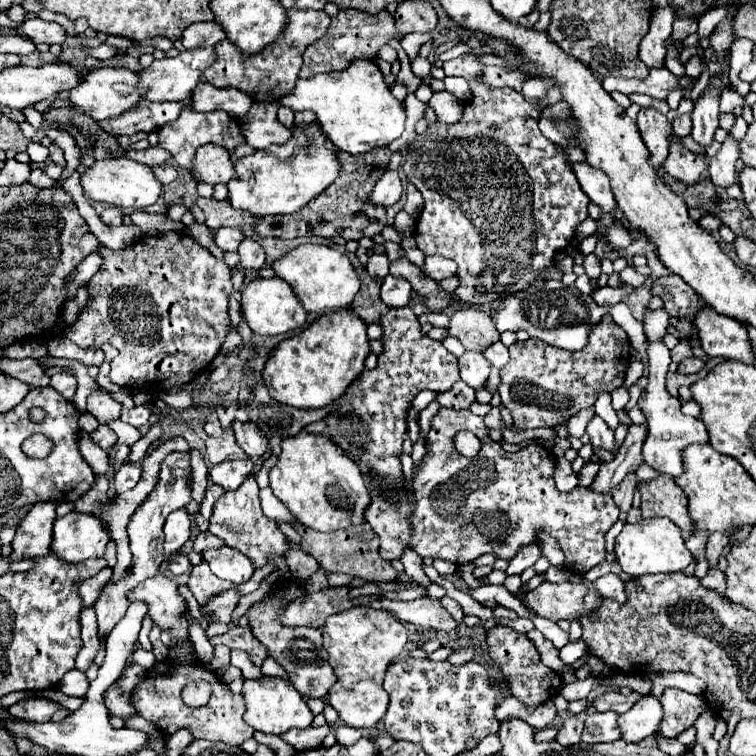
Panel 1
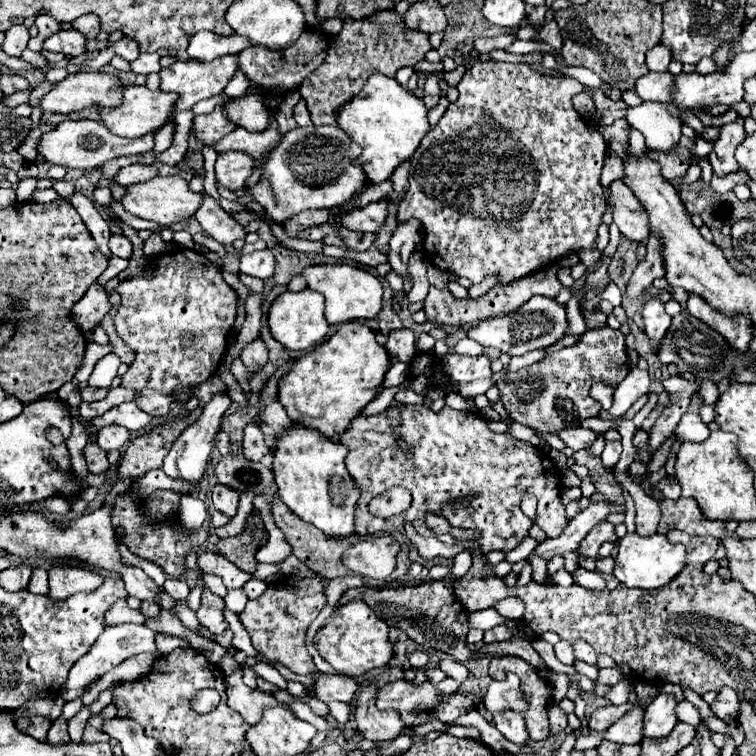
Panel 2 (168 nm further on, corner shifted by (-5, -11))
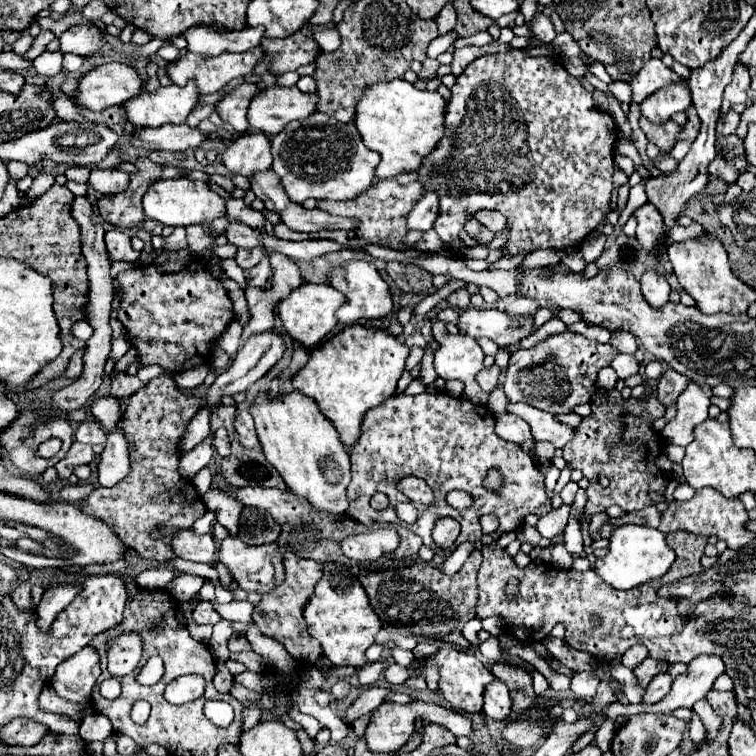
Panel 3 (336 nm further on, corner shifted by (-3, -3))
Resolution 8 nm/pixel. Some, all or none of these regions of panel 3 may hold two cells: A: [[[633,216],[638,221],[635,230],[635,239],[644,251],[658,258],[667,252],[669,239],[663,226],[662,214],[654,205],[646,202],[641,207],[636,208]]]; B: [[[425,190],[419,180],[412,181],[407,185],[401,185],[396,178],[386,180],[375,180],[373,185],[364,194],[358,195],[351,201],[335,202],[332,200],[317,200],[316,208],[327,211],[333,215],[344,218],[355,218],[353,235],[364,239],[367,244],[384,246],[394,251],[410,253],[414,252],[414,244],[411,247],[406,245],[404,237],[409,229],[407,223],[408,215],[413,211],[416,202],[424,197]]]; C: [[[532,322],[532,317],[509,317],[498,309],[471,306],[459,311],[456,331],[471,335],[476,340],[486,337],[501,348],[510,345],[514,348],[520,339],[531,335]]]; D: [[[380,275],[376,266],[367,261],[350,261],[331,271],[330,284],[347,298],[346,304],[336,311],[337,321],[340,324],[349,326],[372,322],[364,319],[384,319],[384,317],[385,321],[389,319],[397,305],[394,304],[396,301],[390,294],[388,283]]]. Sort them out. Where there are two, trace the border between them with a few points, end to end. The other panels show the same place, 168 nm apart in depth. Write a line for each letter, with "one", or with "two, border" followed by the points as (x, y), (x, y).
A: one
B: one
C: one
D: one

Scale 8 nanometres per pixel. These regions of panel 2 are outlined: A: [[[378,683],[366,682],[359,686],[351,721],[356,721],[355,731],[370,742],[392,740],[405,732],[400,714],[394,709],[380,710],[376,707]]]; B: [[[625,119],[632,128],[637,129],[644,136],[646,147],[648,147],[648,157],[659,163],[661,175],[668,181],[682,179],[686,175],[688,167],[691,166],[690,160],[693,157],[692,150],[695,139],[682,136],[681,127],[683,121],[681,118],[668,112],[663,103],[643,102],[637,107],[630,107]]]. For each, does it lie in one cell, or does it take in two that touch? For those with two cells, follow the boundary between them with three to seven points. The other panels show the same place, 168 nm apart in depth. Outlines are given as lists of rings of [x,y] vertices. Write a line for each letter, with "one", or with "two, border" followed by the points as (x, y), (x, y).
A: one
B: two, border (682, 136), (669, 151), (648, 150)

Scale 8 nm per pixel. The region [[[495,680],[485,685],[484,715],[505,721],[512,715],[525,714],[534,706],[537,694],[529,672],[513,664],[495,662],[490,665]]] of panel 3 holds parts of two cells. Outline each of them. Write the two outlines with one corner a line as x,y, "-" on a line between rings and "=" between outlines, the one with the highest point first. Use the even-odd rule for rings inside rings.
495,662
490,665
492,675
506,685
511,697
511,712
514,715
525,714
534,706
537,694
529,672
513,664
=
495,679
488,685
485,685
483,712
484,715
498,721
505,721
513,715
508,689
499,679

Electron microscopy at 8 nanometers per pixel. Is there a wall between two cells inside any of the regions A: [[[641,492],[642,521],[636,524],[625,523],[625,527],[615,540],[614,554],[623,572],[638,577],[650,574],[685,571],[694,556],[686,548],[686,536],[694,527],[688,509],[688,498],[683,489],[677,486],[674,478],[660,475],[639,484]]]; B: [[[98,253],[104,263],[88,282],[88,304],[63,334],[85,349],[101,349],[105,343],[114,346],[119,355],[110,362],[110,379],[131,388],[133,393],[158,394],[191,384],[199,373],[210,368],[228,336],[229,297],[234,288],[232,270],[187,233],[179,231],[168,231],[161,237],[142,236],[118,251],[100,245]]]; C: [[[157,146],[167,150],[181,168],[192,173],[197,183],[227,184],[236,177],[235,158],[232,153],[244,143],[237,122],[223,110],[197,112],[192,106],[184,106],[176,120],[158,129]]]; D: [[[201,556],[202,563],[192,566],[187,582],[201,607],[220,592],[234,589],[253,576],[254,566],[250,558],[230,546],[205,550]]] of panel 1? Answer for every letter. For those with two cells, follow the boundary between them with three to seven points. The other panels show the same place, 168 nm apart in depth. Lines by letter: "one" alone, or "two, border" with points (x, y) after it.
A: two, border (642, 519), (656, 516), (666, 517), (685, 536)
B: one
C: two, border (231, 153), (223, 145), (207, 142), (197, 149), (193, 158), (192, 172)
D: two, border (203, 561), (219, 578), (227, 579), (235, 585)

